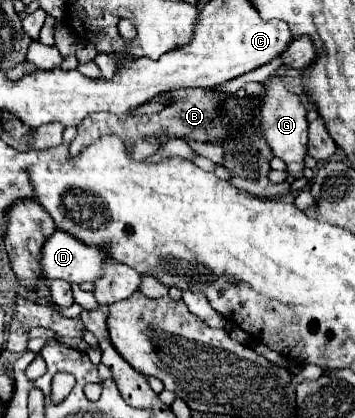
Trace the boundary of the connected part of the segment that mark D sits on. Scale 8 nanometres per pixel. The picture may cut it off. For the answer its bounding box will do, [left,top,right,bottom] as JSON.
[41,231,105,283]

